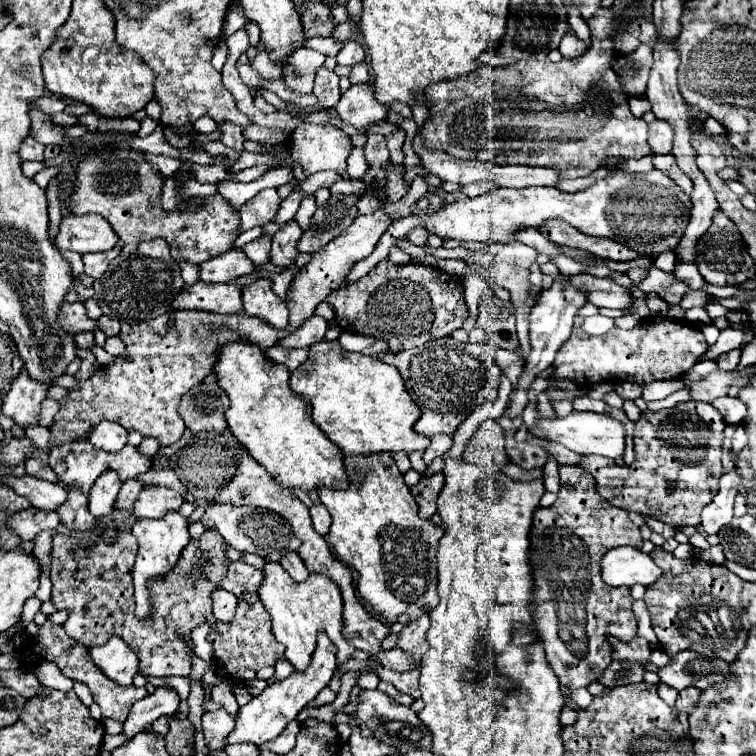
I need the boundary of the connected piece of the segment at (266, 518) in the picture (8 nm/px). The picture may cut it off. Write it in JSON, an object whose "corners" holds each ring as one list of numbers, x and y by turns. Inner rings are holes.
{"corners":[[211,503,205,507,201,521,203,521,205,529,217,529,227,545,235,547,237,551,255,553,267,561,279,561,287,551,297,551,297,547,299,547,299,539,293,535,287,521,283,521,277,513,267,511,267,509]]}

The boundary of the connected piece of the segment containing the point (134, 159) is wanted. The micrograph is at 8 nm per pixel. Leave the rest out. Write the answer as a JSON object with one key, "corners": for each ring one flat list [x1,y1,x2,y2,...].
{"corners":[[103,149,93,157,77,161,73,191,65,197,63,207,71,215,99,213,103,215,123,243,141,243,157,237,167,239,177,263,189,261,199,265,211,257,217,257,229,249,241,233,241,219,227,199,219,193,209,197,191,197,187,207,163,211,161,209,161,187,165,177,151,165,141,151,135,149]]}

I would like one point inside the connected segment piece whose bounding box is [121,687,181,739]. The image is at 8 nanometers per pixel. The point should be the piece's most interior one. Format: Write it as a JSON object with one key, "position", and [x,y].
{"position":[164,701]}

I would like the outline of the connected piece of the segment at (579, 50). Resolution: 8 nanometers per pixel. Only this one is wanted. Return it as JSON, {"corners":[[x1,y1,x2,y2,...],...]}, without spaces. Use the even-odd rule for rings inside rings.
{"corners":[[571,31,571,33,567,33,567,35,563,37,563,41,561,41,561,45,559,45,559,51,561,51,563,59,577,59,577,57,581,57,581,55,587,51,587,47,585,47,585,43,579,41,579,39,575,37,575,33]]}

